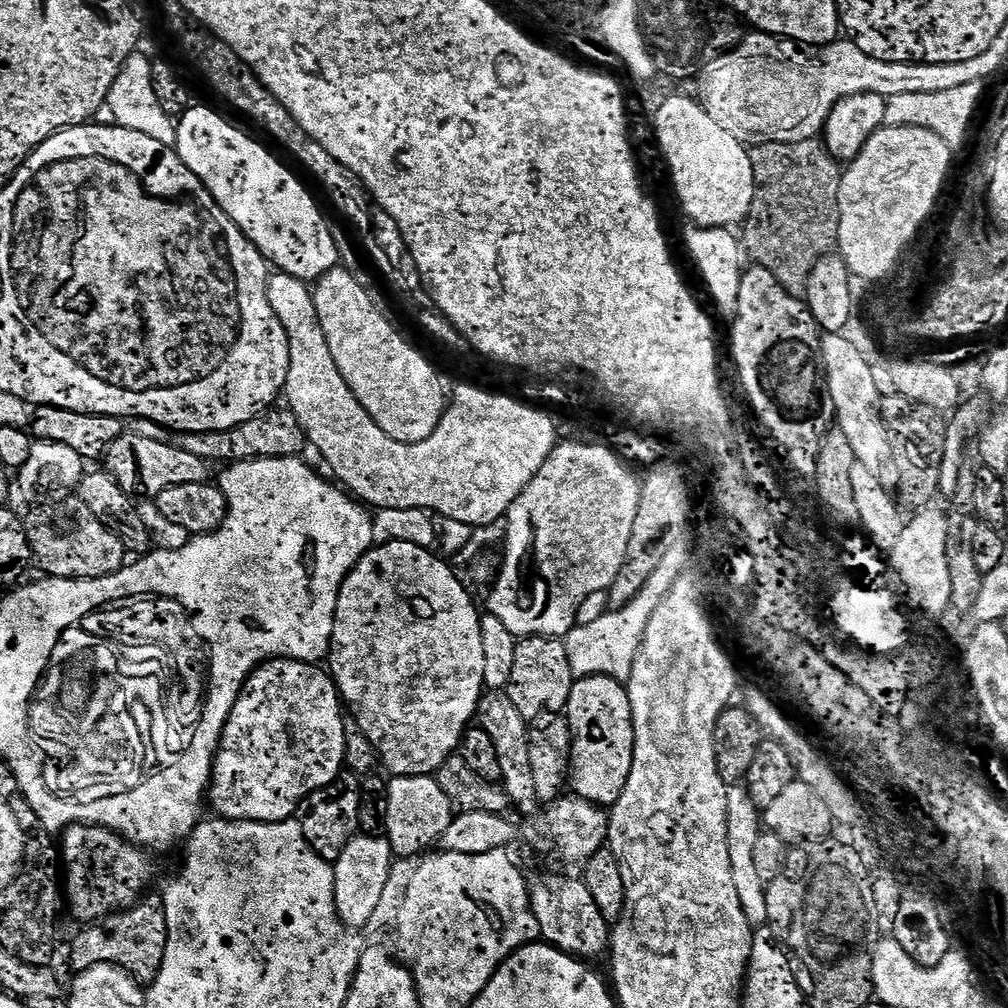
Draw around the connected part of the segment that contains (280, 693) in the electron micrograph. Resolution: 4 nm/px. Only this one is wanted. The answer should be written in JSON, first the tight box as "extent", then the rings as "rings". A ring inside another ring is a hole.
{"extent":[207,658,348,824],"rings":[[[277,658],[257,664],[256,669],[250,673],[248,680],[244,683],[244,689],[238,694],[238,702],[234,702],[234,710],[230,710],[230,718],[226,722],[224,737],[212,767],[212,782],[208,789],[207,799],[210,804],[212,800],[212,808],[216,811],[213,813],[217,817],[225,820],[257,820],[263,824],[279,824],[281,820],[293,819],[300,811],[300,803],[307,796],[322,790],[330,782],[334,782],[337,776],[341,775],[346,764],[348,750],[348,736],[346,731],[344,732],[345,713],[342,711],[342,701],[339,692],[336,690],[336,683],[332,681],[331,675],[323,667],[321,668],[316,664],[307,664],[305,660]]]}

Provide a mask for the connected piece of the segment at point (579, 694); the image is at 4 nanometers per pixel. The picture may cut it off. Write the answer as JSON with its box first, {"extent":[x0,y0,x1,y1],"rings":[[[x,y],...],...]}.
{"extent":[566,676,636,806],"rings":[[[587,676],[577,679],[566,709],[567,731],[572,733],[570,788],[582,800],[611,806],[626,790],[636,757],[632,707],[628,689],[612,676]]]}

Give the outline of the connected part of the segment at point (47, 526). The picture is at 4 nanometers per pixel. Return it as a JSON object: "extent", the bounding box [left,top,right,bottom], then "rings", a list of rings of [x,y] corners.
{"extent":[23,498,126,580],"rings":[[[79,498],[60,500],[57,504],[40,504],[23,517],[24,529],[30,538],[32,559],[45,577],[57,576],[71,580],[102,578],[114,574],[126,563],[124,543],[104,525],[103,520],[90,514]]]}

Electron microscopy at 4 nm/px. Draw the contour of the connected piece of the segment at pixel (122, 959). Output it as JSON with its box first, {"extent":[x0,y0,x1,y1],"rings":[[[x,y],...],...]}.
{"extent":[68,895,168,986],"rings":[[[159,895],[151,896],[141,899],[131,908],[125,908],[123,912],[114,912],[103,920],[81,927],[84,929],[73,938],[72,949],[68,952],[71,971],[85,972],[90,970],[90,966],[113,964],[129,972],[141,986],[152,984],[162,970],[168,931],[164,901]]]}

